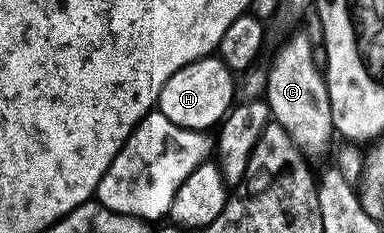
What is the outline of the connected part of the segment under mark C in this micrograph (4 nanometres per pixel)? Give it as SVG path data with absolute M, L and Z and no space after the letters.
M296 32L276 52L272 60L272 69L266 72L266 103L271 119L286 134L290 134L290 142L298 148L304 158L320 156L328 148L328 143L334 137L332 126L332 107L328 98L328 86L324 83L323 73L318 67L318 56L312 53L312 40L304 32Z

